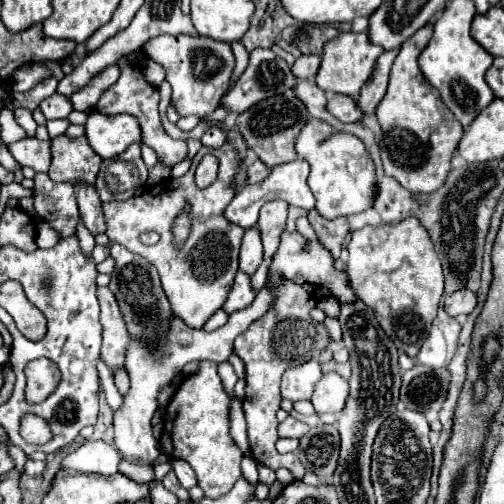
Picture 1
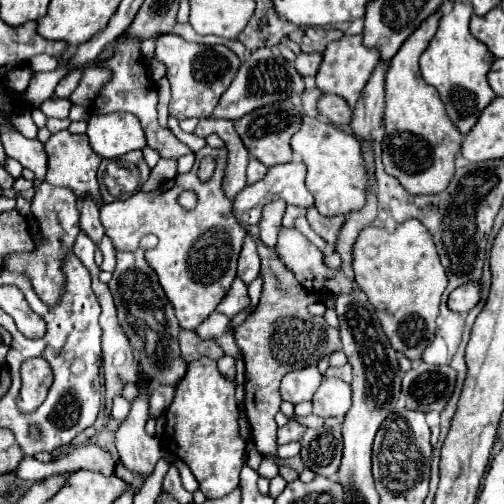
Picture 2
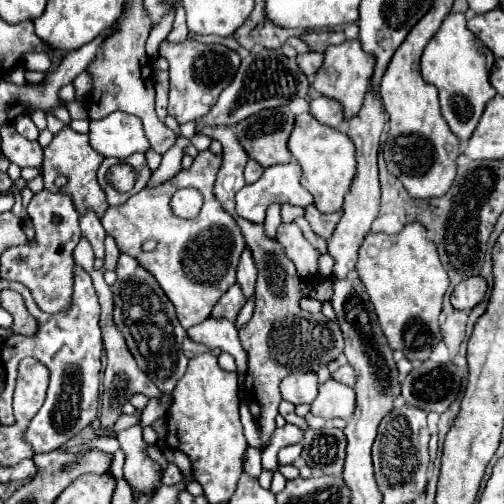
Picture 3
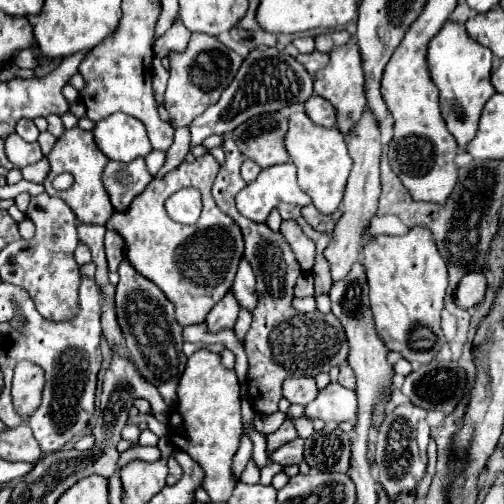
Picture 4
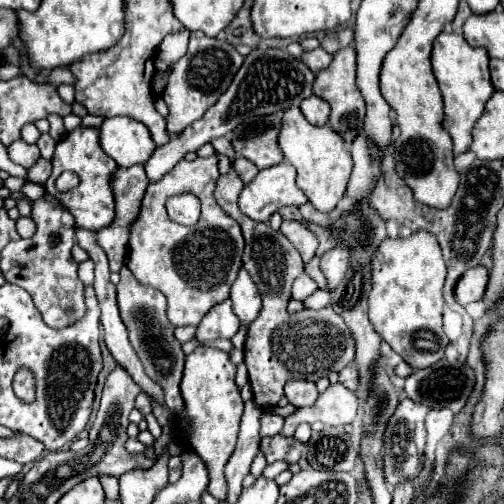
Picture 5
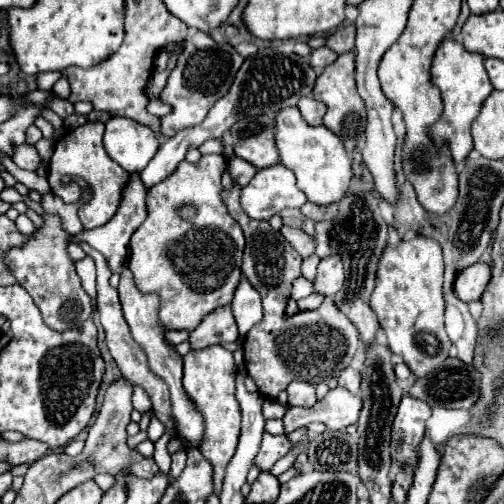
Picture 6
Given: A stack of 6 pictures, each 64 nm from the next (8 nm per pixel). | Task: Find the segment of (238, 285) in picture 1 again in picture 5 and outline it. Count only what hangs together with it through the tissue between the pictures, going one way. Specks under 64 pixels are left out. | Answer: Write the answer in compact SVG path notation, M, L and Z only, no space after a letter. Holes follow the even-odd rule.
M224 300L204 316L204 320L196 328L194 338L198 342L210 342L214 338L232 338L238 332L238 328L240 328L240 322L232 312L232 302Z

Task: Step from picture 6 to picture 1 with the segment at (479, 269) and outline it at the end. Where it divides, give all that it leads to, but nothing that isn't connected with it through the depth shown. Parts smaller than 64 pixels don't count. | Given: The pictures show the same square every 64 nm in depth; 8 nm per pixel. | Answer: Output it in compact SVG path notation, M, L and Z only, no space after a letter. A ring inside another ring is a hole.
M462 288L462 290L456 290L452 292L446 300L444 300L444 308L450 316L454 318L462 318L462 316L468 316L476 306L476 294L468 288Z

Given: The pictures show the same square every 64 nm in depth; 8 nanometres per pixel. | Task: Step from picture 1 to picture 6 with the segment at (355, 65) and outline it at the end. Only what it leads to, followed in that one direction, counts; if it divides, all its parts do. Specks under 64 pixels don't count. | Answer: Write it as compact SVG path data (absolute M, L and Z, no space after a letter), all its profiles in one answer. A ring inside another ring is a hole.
M342 54L334 64L330 64L316 80L314 86L314 98L326 104L326 116L324 116L324 126L330 128L332 132L338 134L342 140L346 152L354 152L360 140L360 134L366 130L366 110L364 102L356 92L356 82L354 82L354 54Z

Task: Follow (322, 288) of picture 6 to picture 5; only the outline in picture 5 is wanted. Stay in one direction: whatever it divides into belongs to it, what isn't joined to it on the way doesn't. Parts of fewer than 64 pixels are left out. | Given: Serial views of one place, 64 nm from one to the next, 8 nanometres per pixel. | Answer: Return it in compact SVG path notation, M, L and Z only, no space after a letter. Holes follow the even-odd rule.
M336 246L334 250L328 250L320 258L320 270L328 280L326 290L330 290L330 292L336 290L336 284L340 284L340 280L344 280L344 274L348 270L348 248Z

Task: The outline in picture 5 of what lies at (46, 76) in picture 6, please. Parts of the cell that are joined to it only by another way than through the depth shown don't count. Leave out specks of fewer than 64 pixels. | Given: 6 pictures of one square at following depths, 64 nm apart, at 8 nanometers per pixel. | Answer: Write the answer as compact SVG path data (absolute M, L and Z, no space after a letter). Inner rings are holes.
M54 68L54 70L50 70L50 74L46 78L48 84L74 84L72 80L74 78L72 78L72 72L68 68Z

